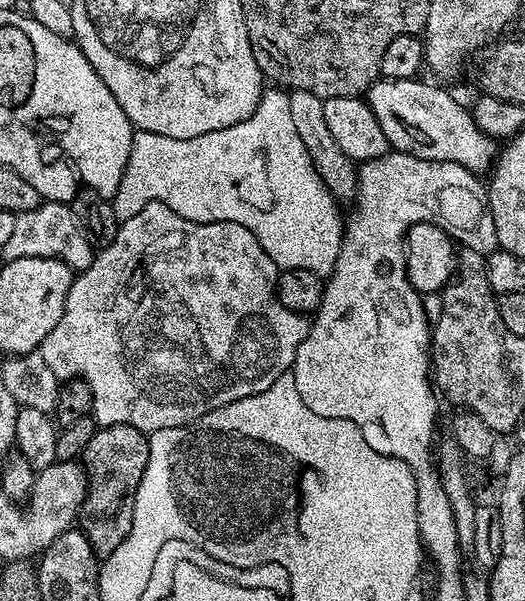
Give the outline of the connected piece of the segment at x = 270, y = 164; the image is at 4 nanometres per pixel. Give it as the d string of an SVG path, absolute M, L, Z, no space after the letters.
M282 88L270 89L263 93L248 120L204 136L176 140L135 130L130 159L120 180L120 188L116 188L112 199L119 223L132 220L144 204L163 202L168 208L177 210L184 220L231 222L248 228L248 232L260 240L260 248L272 256L279 271L307 270L323 280L329 278L340 256L344 214L338 211L339 203L318 175L314 161L304 148L304 140L300 140L300 132L296 132L296 123L288 108L289 93Z

